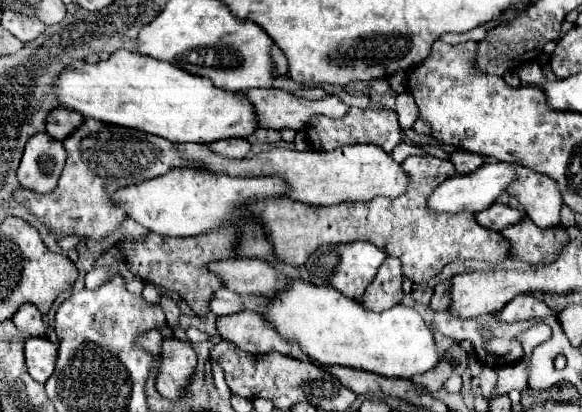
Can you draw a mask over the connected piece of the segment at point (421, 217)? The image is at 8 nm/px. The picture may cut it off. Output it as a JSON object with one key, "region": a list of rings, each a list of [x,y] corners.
{"region":[[[409,156],[403,162],[409,174],[409,188],[399,198],[373,198],[369,202],[343,202],[337,206],[307,206],[291,198],[271,198],[251,202],[249,210],[265,226],[269,240],[273,242],[275,256],[291,266],[301,266],[323,244],[355,242],[367,240],[389,256],[395,256],[403,264],[403,276],[415,284],[429,282],[441,272],[443,266],[455,260],[485,260],[503,262],[511,258],[511,244],[493,230],[479,226],[473,212],[441,214],[427,212],[427,196],[443,182],[455,174],[455,166],[449,160],[439,160],[433,156]]]}

